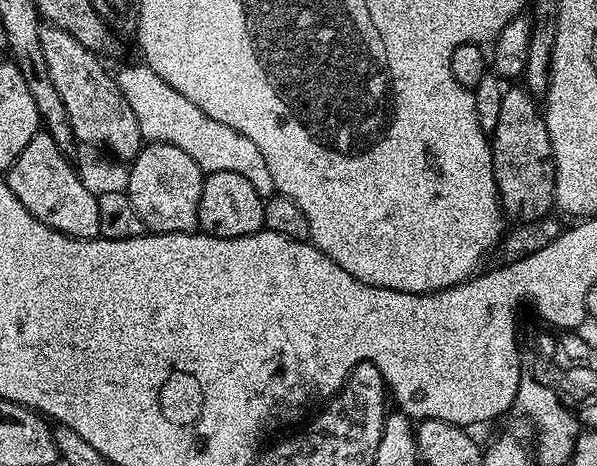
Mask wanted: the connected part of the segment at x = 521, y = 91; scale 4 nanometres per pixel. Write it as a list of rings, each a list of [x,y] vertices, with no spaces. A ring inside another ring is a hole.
[[[513,85],[506,90],[503,105],[499,105],[499,125],[495,125],[491,134],[491,146],[502,212],[509,217],[523,215],[519,217],[526,220],[548,216],[555,207],[555,161],[551,137],[538,100],[524,86]]]

